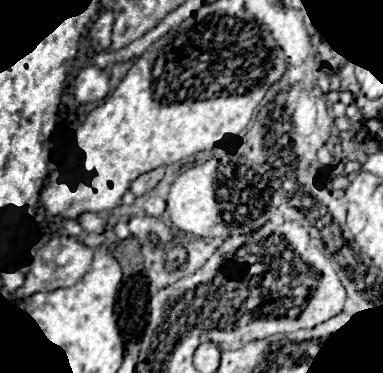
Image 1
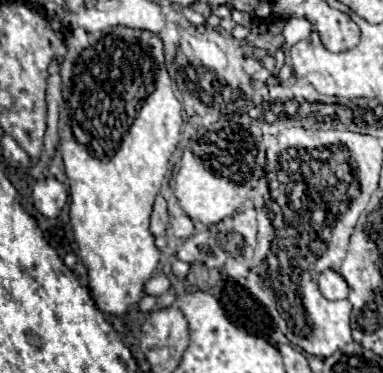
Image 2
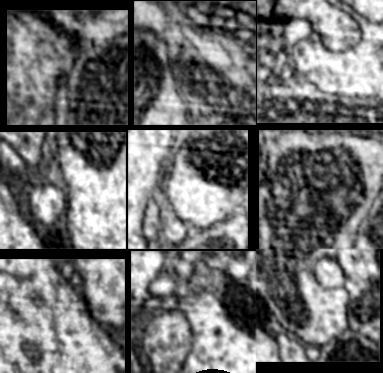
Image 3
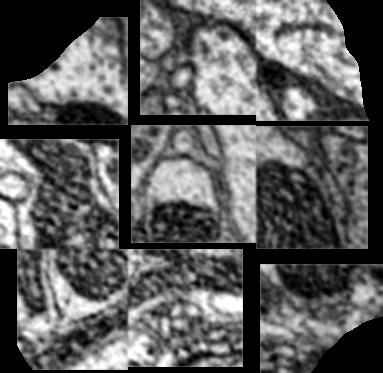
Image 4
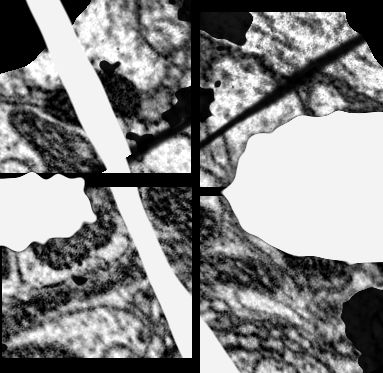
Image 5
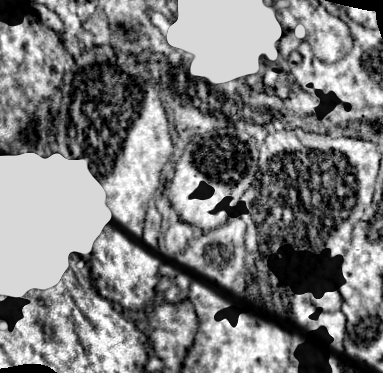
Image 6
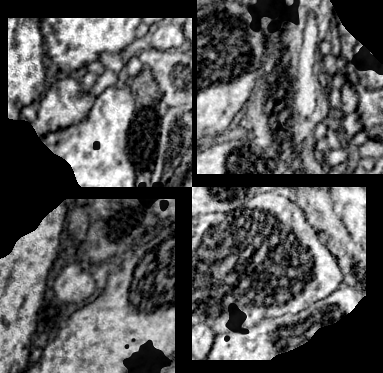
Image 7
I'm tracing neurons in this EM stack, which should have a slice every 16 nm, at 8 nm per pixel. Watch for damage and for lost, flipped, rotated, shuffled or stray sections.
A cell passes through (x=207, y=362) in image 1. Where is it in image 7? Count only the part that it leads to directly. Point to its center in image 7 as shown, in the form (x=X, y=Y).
(x=199, y=340)

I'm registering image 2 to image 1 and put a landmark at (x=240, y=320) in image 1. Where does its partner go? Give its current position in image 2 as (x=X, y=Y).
(x=325, y=236)

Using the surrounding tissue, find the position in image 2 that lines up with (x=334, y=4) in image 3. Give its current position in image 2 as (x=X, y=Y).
(x=333, y=6)

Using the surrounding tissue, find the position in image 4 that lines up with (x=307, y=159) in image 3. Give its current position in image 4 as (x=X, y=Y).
(x=127, y=268)

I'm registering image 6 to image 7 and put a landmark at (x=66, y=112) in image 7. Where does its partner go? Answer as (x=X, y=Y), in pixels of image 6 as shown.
(x=180, y=334)

